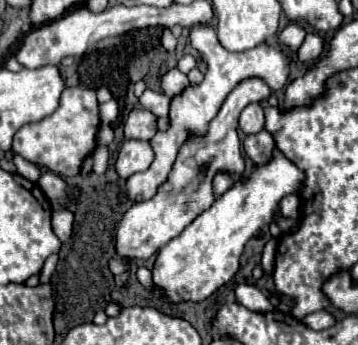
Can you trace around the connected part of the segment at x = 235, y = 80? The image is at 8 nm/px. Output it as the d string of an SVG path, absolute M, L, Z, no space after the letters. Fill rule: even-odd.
M205 23L205 25L197 25L191 29L191 45L203 53L201 57L205 59L207 63L207 75L203 79L203 83L199 85L189 85L181 95L173 97L171 99L171 111L169 111L169 117L171 117L171 127L169 131L165 133L157 133L153 139L151 139L151 147L155 151L155 161L151 163L151 167L143 173L135 173L127 179L127 193L129 197L133 197L135 201L145 201L145 199L151 199L157 191L157 187L167 179L175 159L177 159L177 151L179 147L183 145L183 141L187 139L187 135L193 131L193 133L199 133L203 135L207 131L207 125L209 121L217 115L221 103L225 101L225 97L245 79L251 79L251 77L263 77L263 81L273 89L273 91L279 91L285 87L287 83L287 77L289 77L289 65L293 61L293 55L283 49L283 47L277 47L277 45L269 45L269 43L261 43L257 45L255 49L251 51L243 51L243 53L231 53L227 51L225 47L221 47L219 39L217 39L217 33L215 29Z

